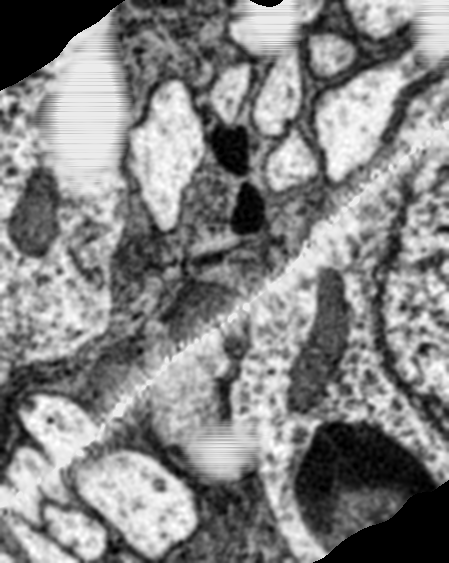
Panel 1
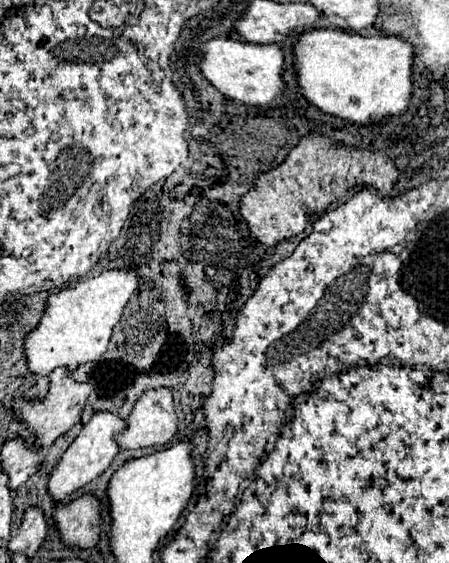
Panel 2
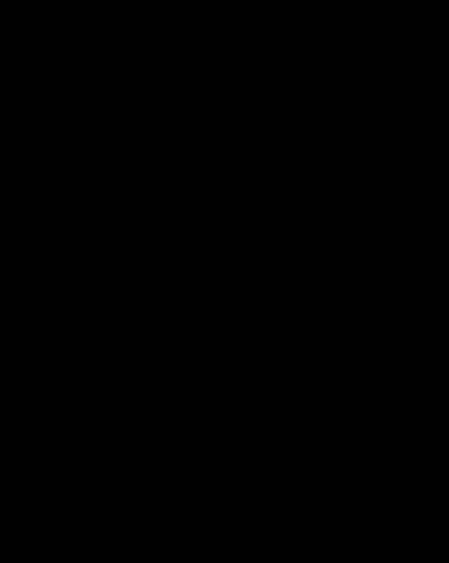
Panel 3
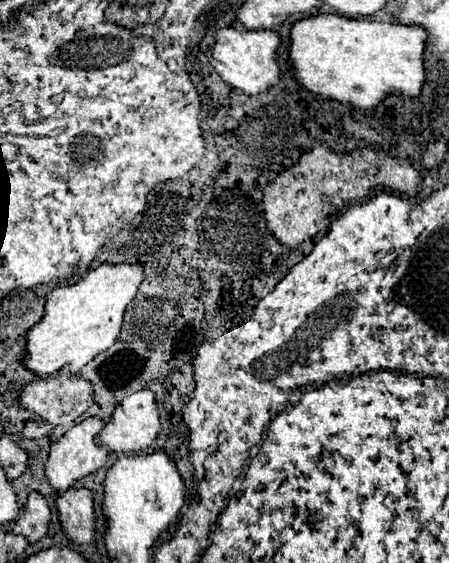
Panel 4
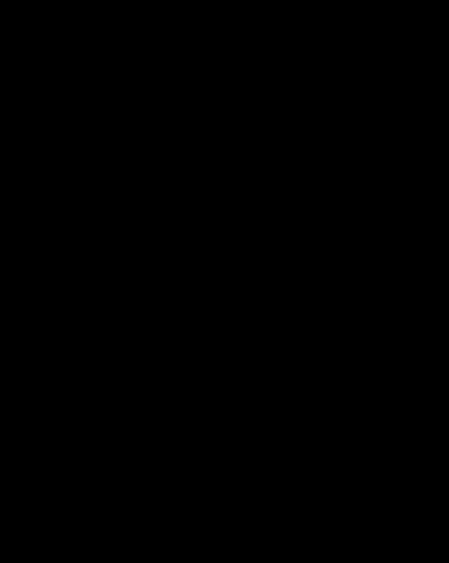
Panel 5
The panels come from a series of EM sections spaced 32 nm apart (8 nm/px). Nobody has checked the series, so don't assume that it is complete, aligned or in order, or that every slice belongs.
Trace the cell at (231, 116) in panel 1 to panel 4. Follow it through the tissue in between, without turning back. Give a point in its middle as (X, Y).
(57, 408)

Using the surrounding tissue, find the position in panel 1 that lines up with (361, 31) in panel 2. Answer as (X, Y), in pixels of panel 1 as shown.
(105, 528)

